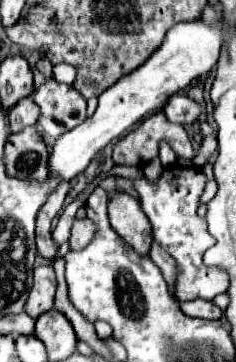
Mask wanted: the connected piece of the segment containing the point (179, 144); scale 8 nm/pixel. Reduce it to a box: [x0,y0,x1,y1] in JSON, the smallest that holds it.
[113,112,195,166]

